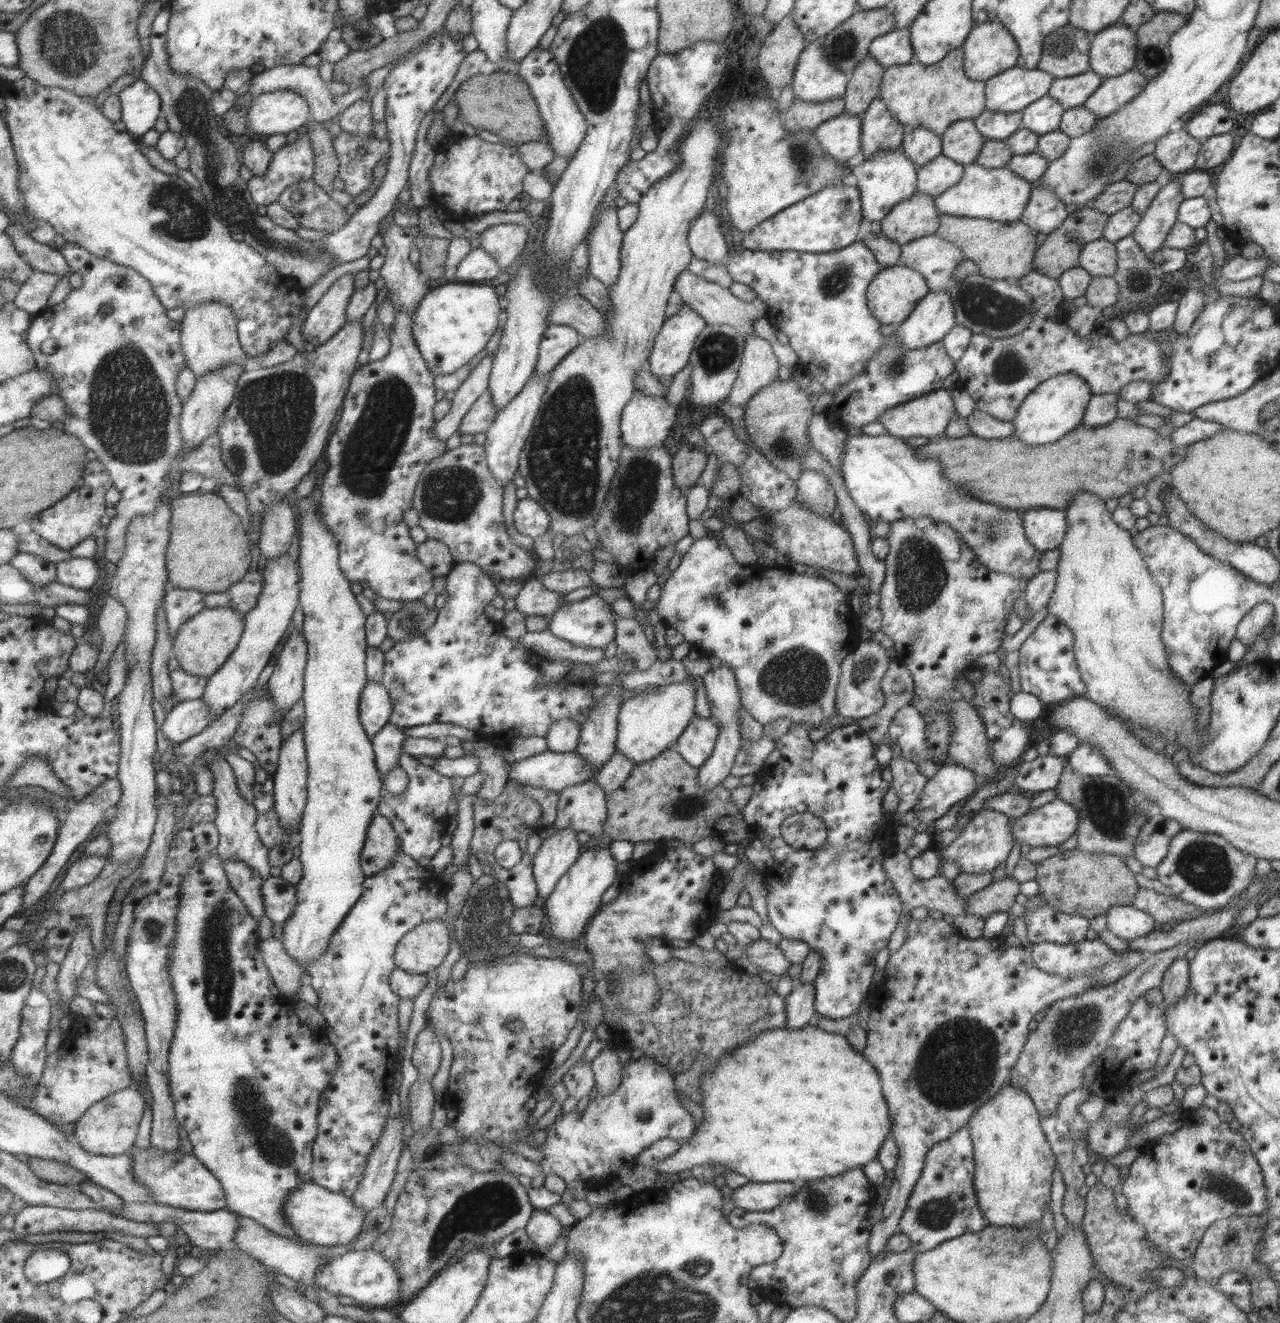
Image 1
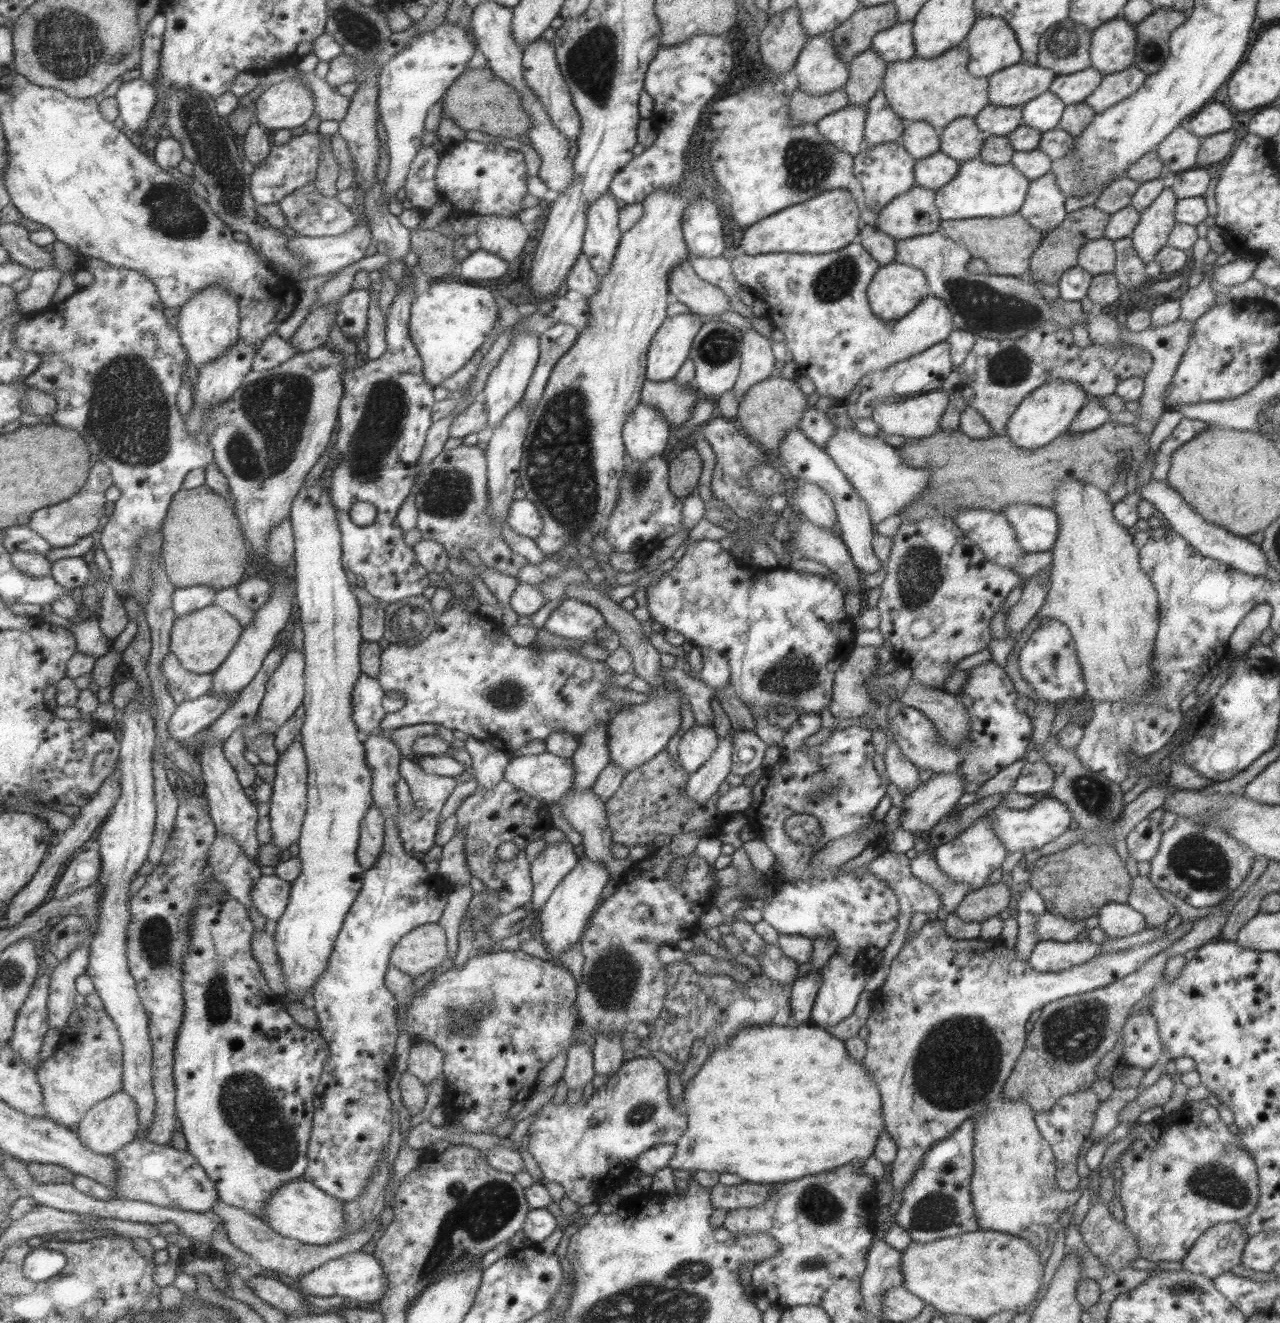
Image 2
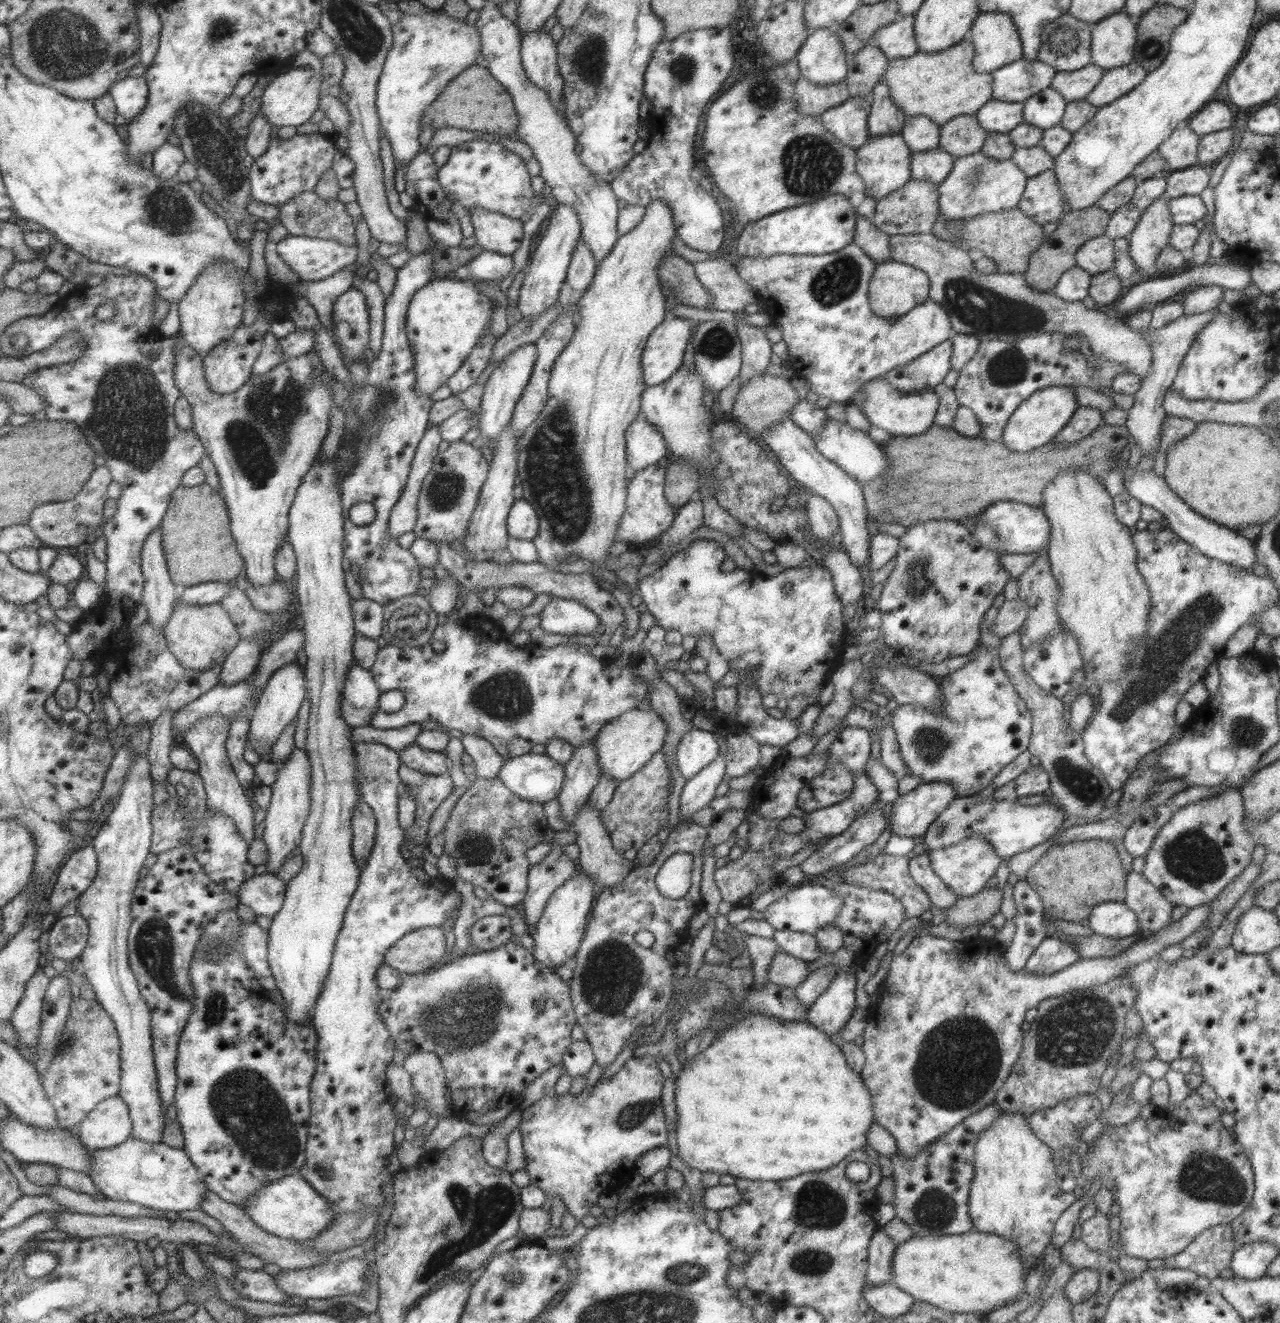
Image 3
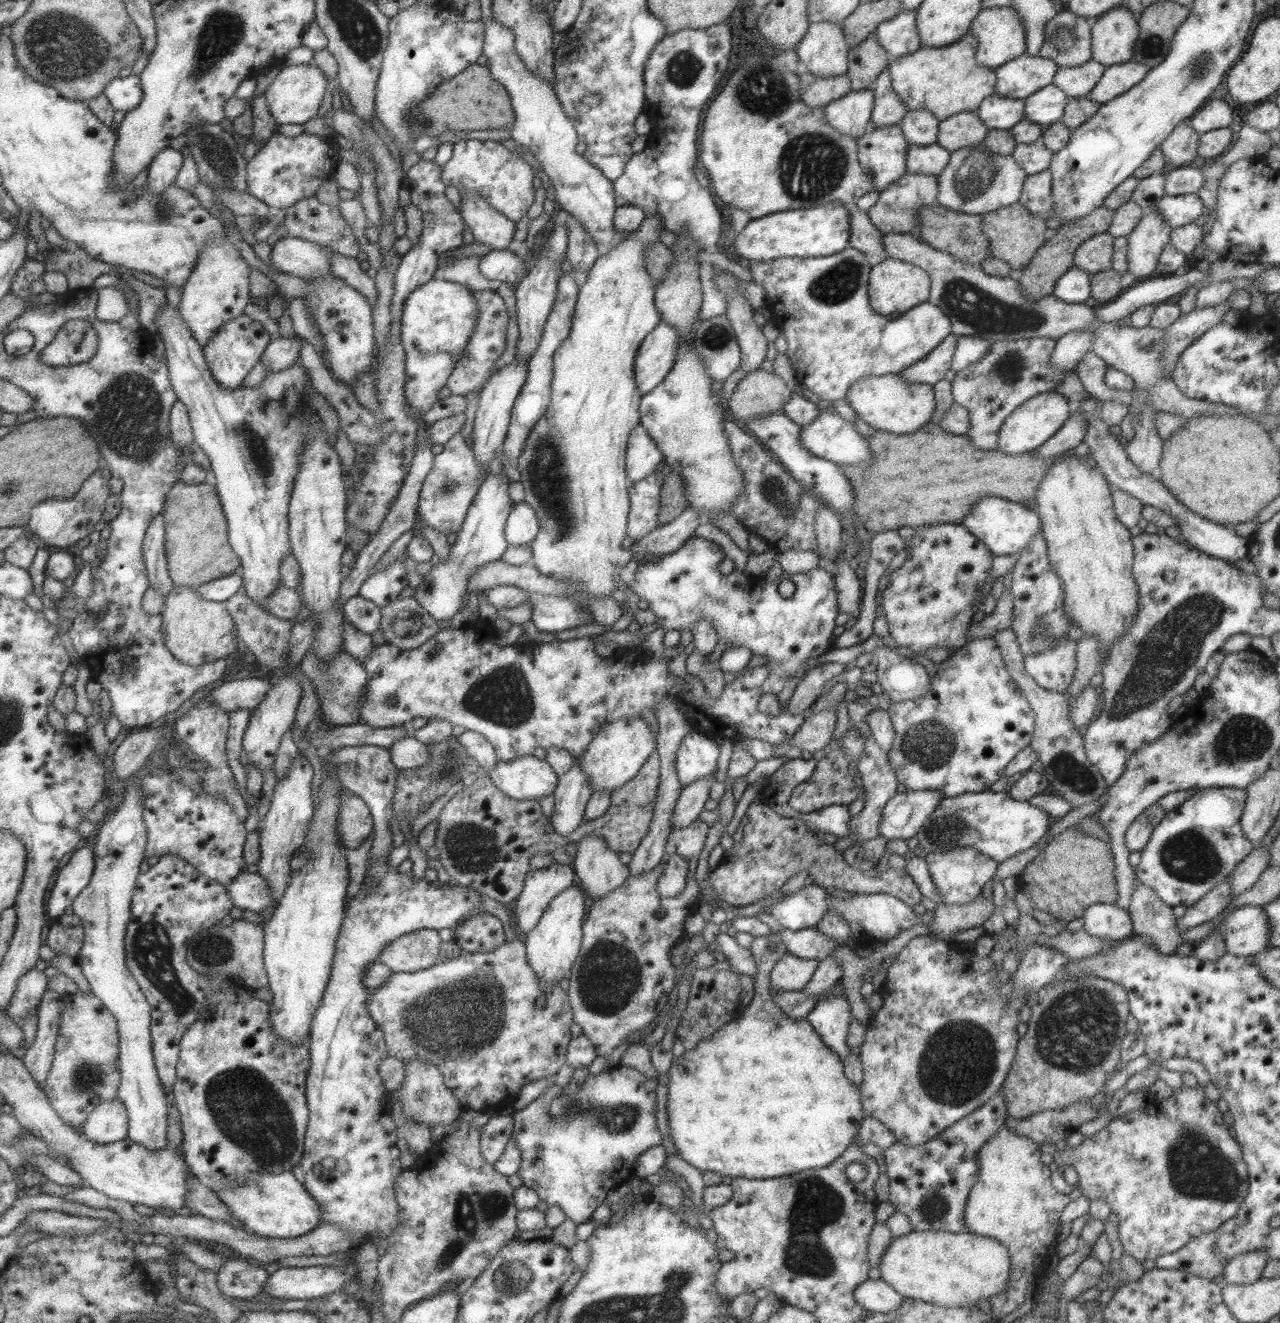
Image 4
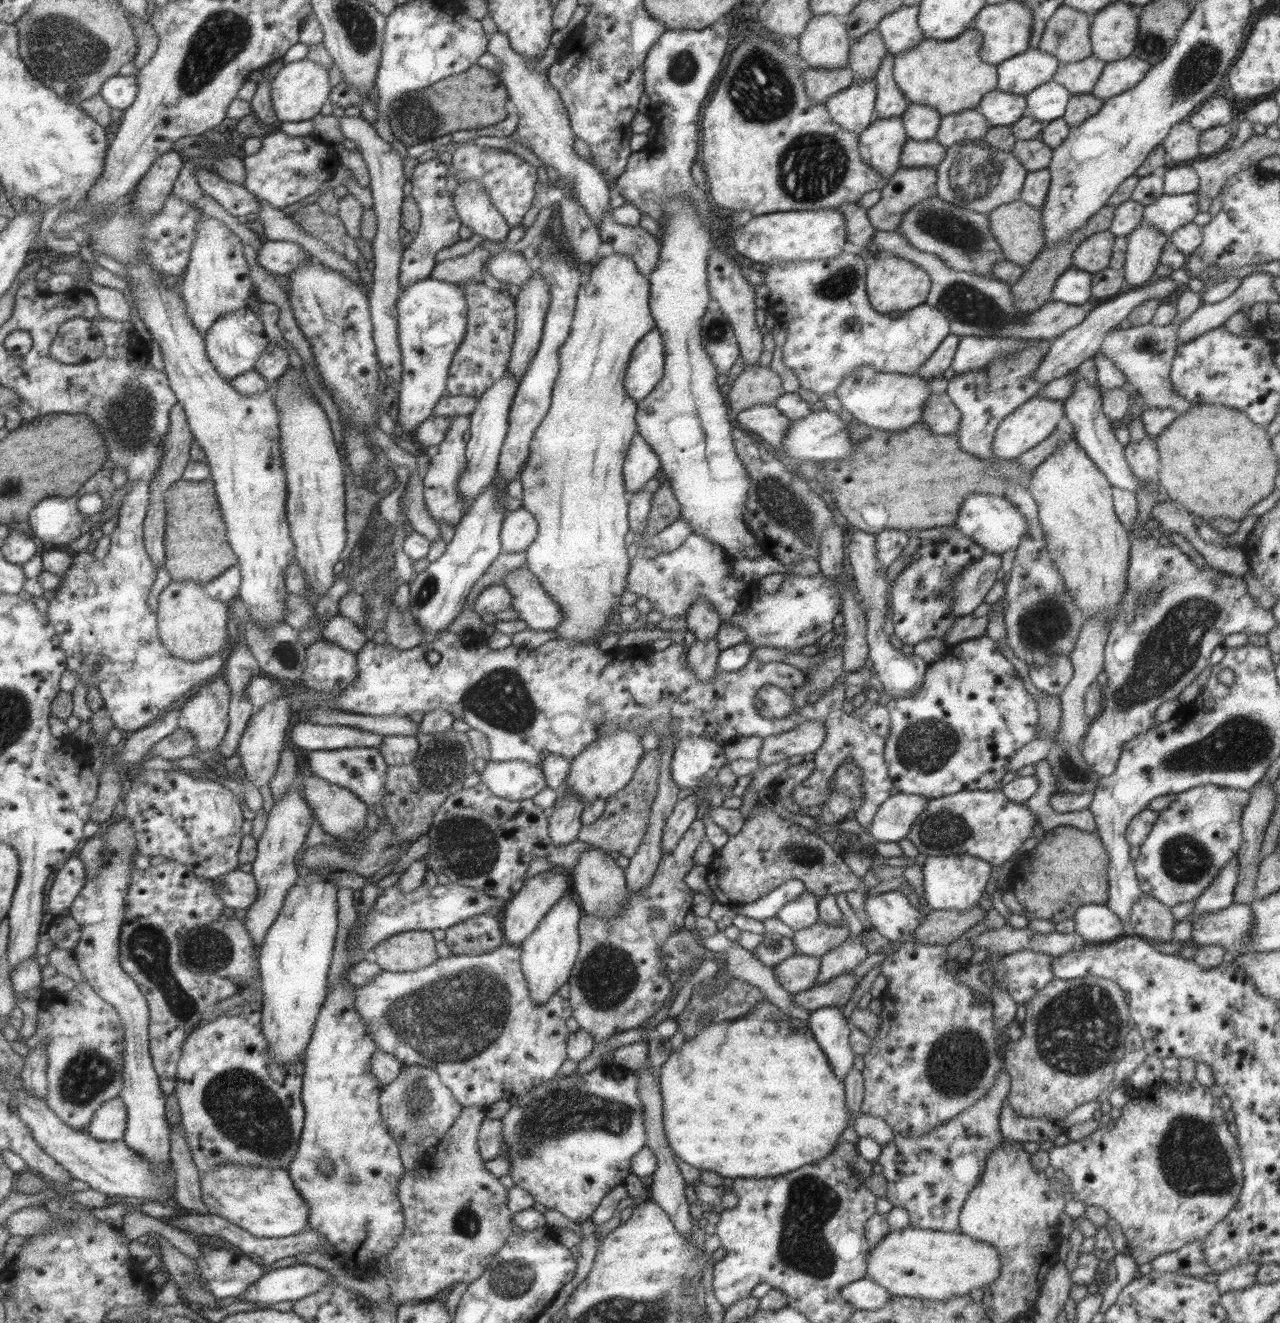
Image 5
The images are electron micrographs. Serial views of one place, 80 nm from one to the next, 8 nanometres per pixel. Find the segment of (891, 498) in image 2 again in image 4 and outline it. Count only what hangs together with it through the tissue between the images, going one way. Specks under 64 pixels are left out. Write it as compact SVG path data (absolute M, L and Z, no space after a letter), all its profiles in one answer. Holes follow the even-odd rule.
M822 410L817 418L813 418L813 422L809 426L801 427L799 441L811 455L829 460L841 467L857 466L859 468L861 466L861 468L869 468L873 464L866 438L857 434L855 426L840 418L836 413L832 414Z

